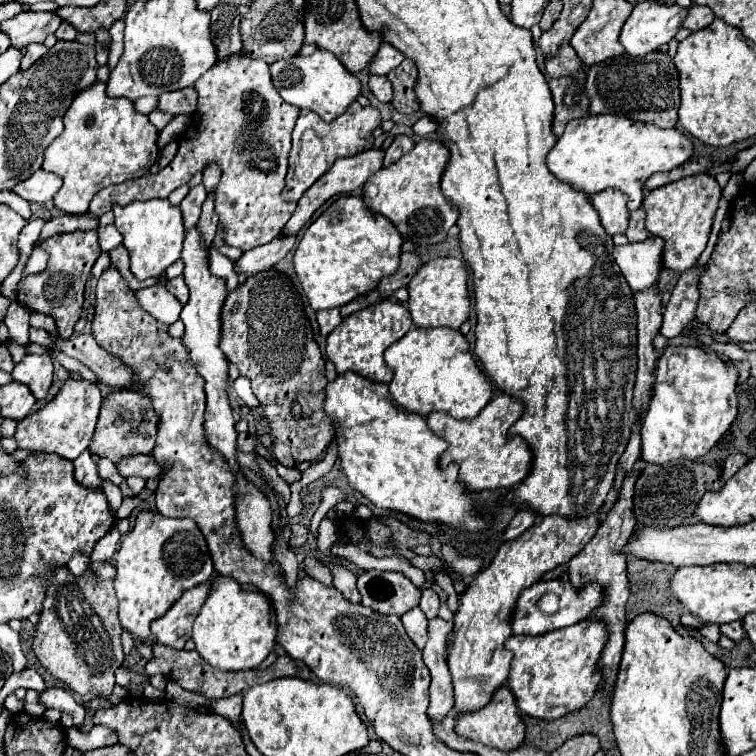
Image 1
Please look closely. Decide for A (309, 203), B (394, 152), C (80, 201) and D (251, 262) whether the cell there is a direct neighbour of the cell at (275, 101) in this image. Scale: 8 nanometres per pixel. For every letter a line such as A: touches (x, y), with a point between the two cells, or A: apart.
A: touches (289, 218)
B: apart
C: touches (113, 184)
D: touches (263, 244)

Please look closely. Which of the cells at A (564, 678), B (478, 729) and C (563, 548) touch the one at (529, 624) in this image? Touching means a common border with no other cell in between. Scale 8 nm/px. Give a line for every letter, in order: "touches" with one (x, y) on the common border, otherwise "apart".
A: touches (552, 629)
B: apart
C: touches (516, 603)

